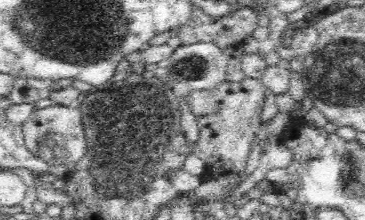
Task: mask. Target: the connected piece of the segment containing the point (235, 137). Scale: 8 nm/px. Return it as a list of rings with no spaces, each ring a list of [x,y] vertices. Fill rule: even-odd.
[[[245,77],[240,83],[225,82],[211,91],[198,90],[187,92],[185,95],[191,106],[191,114],[195,116],[200,129],[199,141],[192,154],[206,164],[202,184],[191,193],[199,202],[207,196],[224,191],[227,185],[239,181],[239,173],[246,169],[253,137],[261,127],[259,111],[265,102],[266,91],[259,80]]]

